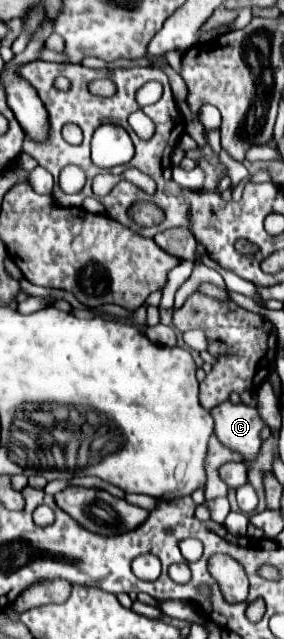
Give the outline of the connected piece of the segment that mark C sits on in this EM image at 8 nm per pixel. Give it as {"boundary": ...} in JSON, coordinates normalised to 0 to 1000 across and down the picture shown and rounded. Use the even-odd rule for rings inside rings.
{"boundary":[[[792,626],[743,642],[743,651],[757,657],[757,682],[778,695],[842,707],[856,720],[884,726],[919,707],[919,673],[933,670],[905,638]]]}

